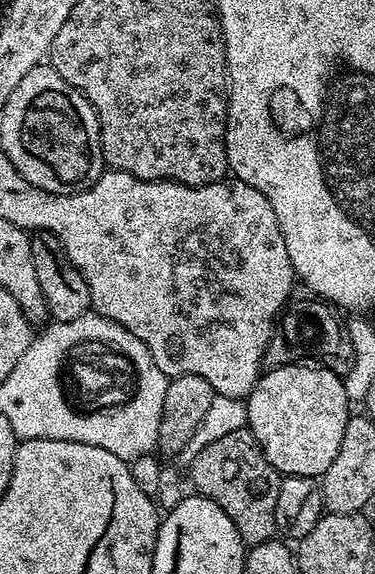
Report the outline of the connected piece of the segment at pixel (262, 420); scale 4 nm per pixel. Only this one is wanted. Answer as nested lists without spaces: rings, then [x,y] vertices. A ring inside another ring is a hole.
[[[286,361],[283,367],[259,374],[258,384],[246,396],[246,427],[254,434],[264,457],[285,477],[322,476],[340,453],[344,425],[352,414],[343,376],[324,365],[309,367],[306,361]]]

